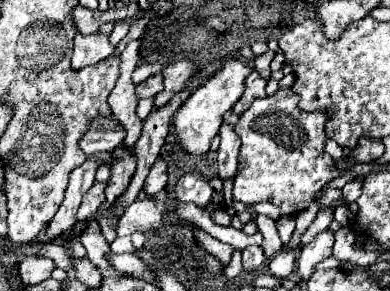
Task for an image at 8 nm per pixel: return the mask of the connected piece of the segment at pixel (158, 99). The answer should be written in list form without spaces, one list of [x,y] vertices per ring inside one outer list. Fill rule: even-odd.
[[[178,60],[174,64],[168,64],[164,70],[162,70],[162,76],[164,76],[164,90],[158,92],[154,96],[154,106],[152,110],[156,108],[162,108],[164,104],[168,104],[168,100],[172,100],[174,94],[178,94],[180,90],[184,90],[188,78],[194,74],[194,62],[192,60]]]

